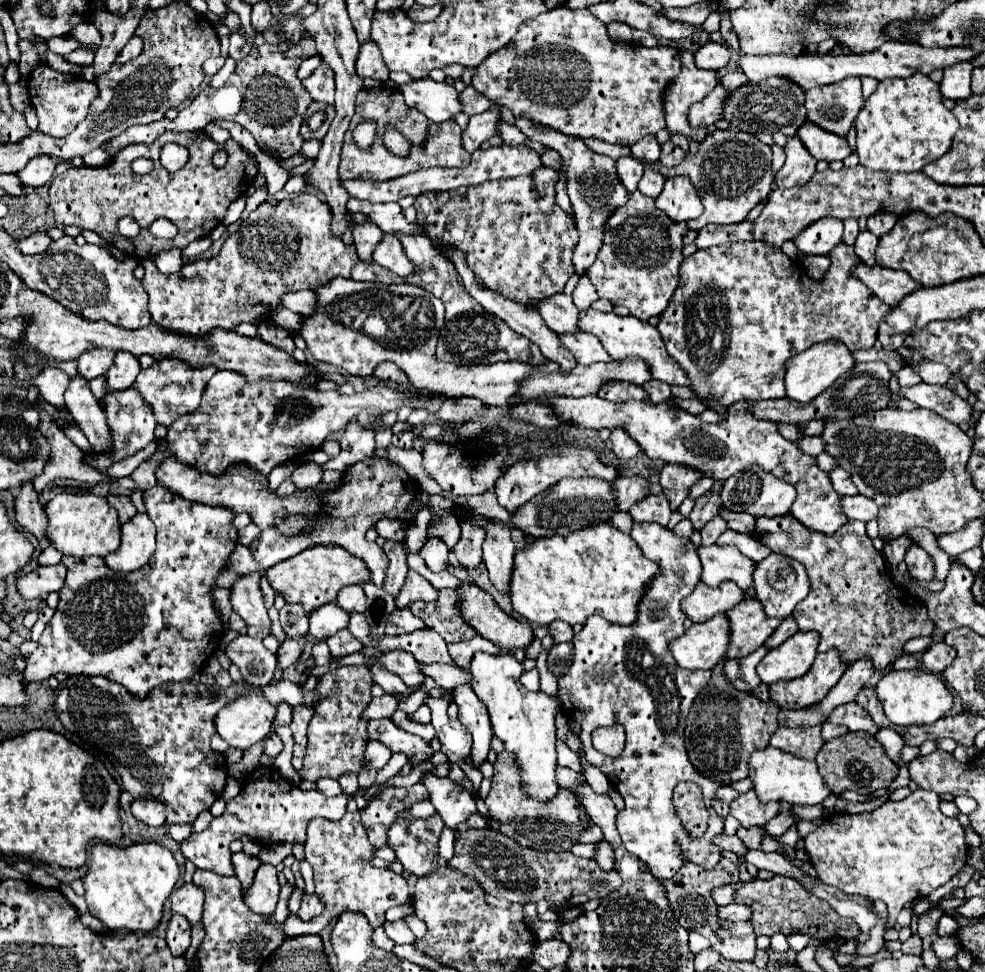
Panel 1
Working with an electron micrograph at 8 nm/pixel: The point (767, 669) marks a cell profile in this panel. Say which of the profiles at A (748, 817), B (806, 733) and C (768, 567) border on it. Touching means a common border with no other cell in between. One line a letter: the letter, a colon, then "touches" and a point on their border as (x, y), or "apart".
A: apart
B: apart
C: apart

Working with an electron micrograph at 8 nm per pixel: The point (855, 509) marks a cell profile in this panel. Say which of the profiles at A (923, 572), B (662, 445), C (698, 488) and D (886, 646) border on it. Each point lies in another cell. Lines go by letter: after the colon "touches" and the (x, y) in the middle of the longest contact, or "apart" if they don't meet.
A: apart
B: touches (842, 510)
C: apart
D: touches (857, 520)

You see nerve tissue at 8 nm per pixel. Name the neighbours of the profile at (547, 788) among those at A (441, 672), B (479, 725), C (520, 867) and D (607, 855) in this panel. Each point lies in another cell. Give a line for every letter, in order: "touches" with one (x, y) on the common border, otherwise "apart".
A: touches (471, 676)
B: touches (485, 708)
C: apart
D: apart

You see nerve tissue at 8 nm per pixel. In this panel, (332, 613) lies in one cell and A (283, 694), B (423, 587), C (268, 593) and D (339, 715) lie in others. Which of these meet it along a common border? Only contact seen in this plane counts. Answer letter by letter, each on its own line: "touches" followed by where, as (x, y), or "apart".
A: apart
B: apart
C: apart
D: apart

